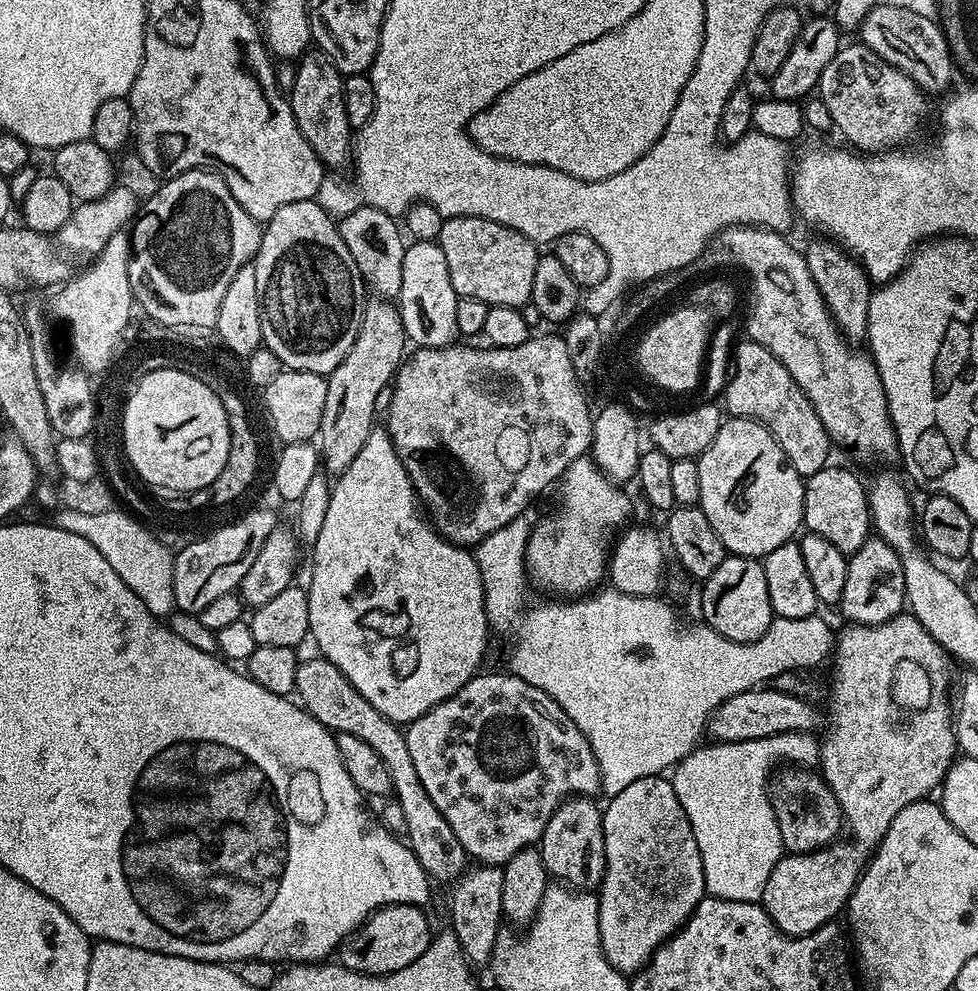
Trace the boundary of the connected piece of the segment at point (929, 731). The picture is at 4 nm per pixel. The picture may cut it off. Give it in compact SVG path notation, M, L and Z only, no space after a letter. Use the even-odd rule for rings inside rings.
M901 614L885 624L848 626L841 636L839 633L835 658L832 725L824 740L822 736L818 748L818 768L838 798L847 827L850 832L852 828L852 836L856 840L849 844L833 842L816 852L781 856L770 874L770 882L766 882L762 907L786 936L810 934L822 925L835 921L836 915L845 911L860 873L864 871L872 853L884 841L886 830L890 822L894 822L898 810L906 810L906 806L931 797L943 784L944 775L958 752L954 708L951 703L948 705L949 657L939 642L929 637L928 631L916 621L915 616Z

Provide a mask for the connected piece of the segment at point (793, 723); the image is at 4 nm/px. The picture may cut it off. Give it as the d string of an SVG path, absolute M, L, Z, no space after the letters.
M764 686L751 692L739 692L721 704L712 714L710 732L720 742L761 740L785 732L812 732L816 724L816 712L807 699L779 692L775 686Z

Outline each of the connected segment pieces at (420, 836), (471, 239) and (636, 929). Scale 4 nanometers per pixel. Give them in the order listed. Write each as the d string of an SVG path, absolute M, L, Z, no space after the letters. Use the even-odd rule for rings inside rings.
M324 657L303 659L295 675L295 686L295 695L299 703L305 711L311 713L312 719L322 722L329 731L354 734L367 745L374 746L375 752L386 762L396 802L402 806L402 826L408 834L407 843L422 865L424 873L433 881L459 880L469 867L470 857L465 852L462 842L458 842L458 834L450 830L450 822L446 822L446 818L443 818L426 794L418 772L414 770L414 762L411 761L407 735L392 721L379 714L358 690L354 690L353 684L346 676Z
M450 216L443 221L438 243L442 254L446 254L446 270L450 270L450 282L457 297L478 298L489 306L497 304L519 309L531 301L537 245L514 229L493 220L483 220L480 216Z
M663 775L647 776L638 778L638 782L630 782L622 794L611 797L603 809L604 818L604 879L600 881L598 889L598 899L600 902L600 913L598 914L598 926L600 927L600 937L602 938L602 948L606 958L625 974L635 974L651 960L657 948L672 937L675 932L692 917L692 911L700 905L706 893L704 890L704 863L702 854L698 850L698 842L694 842L694 830L690 818L686 818L686 810L682 810L682 802L678 802L678 794L674 794L674 786L671 779Z

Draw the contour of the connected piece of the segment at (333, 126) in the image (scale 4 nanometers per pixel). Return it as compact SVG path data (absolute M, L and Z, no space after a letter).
M308 54L295 65L296 77L290 91L292 113L298 122L298 130L310 142L314 154L318 154L325 169L340 168L354 156L354 130L346 118L344 101L344 76L332 61L323 54Z

